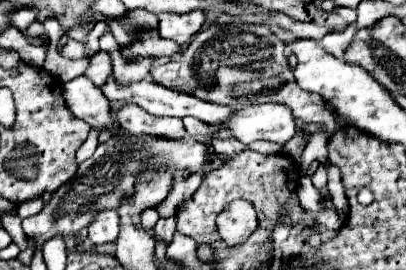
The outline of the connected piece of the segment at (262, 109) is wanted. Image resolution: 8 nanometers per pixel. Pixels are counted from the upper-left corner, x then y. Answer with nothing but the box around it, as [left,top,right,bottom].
[208,104,296,146]

